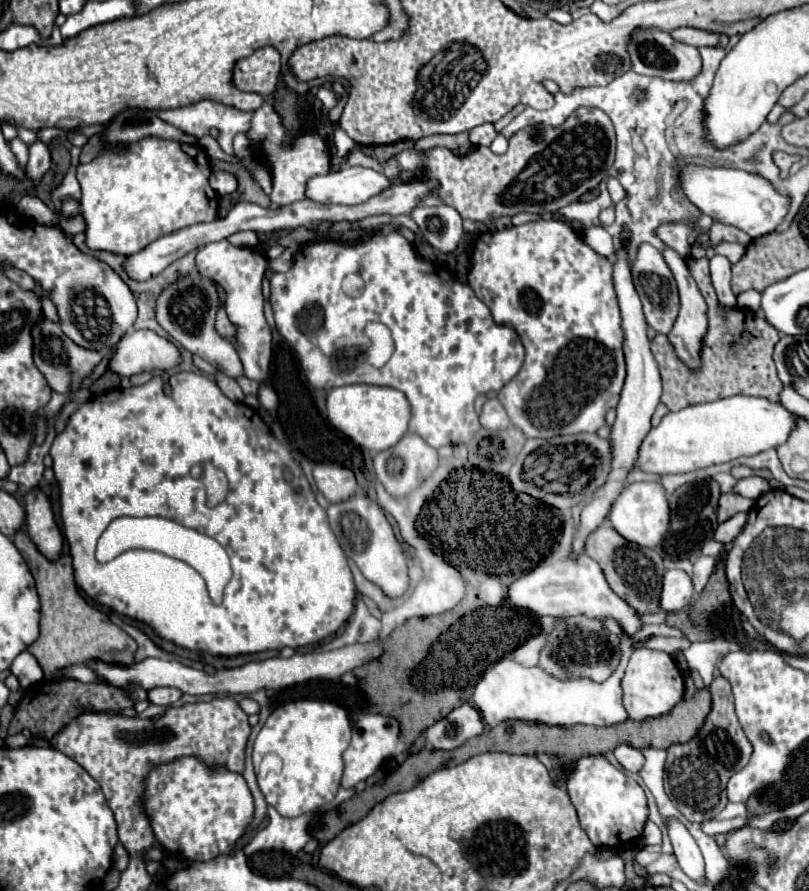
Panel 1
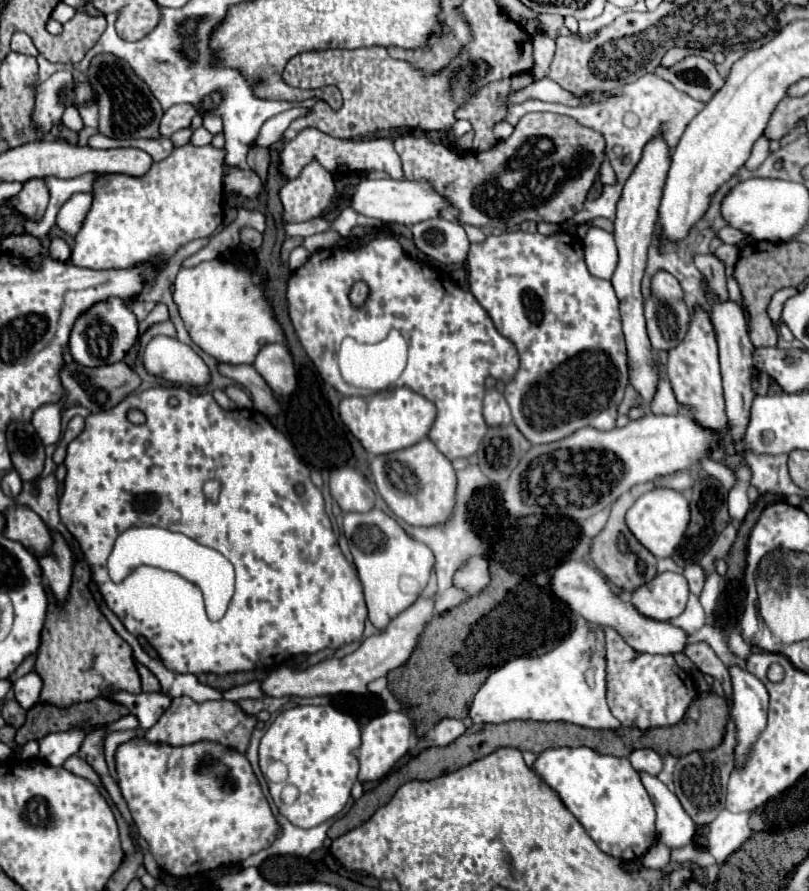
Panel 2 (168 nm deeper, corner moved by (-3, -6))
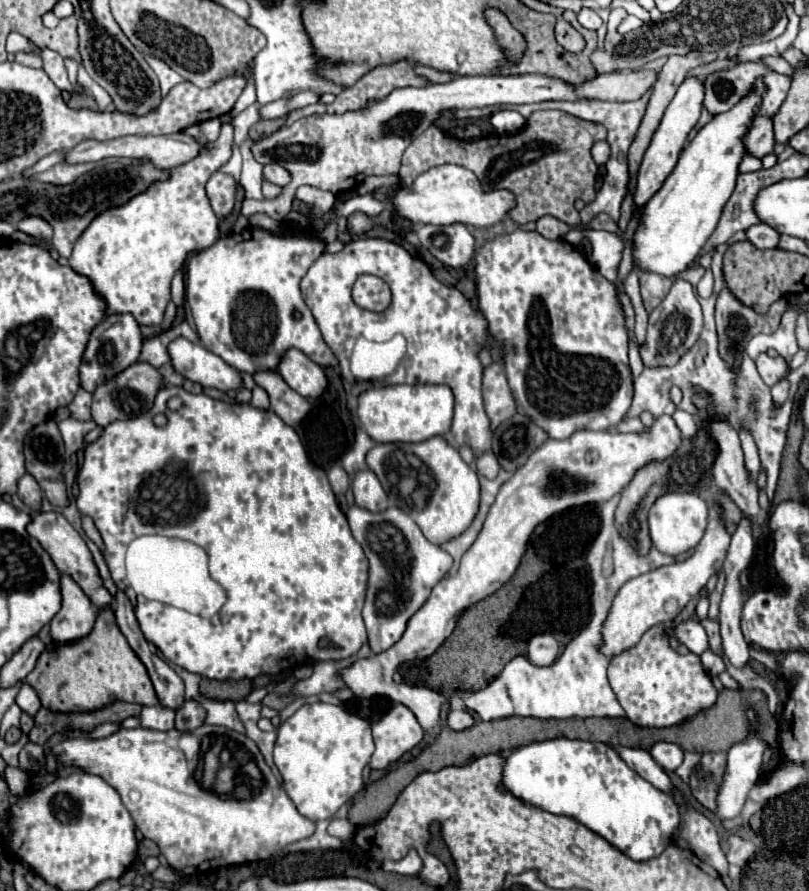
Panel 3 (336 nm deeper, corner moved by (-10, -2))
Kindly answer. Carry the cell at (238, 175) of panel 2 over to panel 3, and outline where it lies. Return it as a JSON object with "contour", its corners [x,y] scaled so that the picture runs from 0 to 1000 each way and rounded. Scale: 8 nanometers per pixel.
{"contour":[[[336,183],[334,187],[326,187],[326,199],[331,201],[331,203],[336,203],[336,205],[341,205],[341,208],[356,208],[358,205],[358,194],[349,187],[349,185],[344,185],[344,183]]]}

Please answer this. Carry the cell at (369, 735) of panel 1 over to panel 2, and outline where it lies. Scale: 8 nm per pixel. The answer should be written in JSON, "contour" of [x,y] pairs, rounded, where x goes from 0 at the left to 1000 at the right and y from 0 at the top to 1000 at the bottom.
{"contour":[[[481,798],[476,802],[459,807],[446,820],[446,836],[439,841],[439,850],[444,854],[441,874],[446,879],[473,874],[481,868],[481,863],[513,838],[515,832],[512,827],[509,810],[498,798]]]}

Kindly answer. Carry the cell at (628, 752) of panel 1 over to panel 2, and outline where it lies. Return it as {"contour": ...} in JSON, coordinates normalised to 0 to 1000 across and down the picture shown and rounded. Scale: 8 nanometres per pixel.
{"contour":[[[787,841],[778,847],[778,856],[780,861],[785,861],[785,865],[790,868],[802,868],[802,870],[812,870],[820,861],[817,850],[805,843],[805,841]]]}

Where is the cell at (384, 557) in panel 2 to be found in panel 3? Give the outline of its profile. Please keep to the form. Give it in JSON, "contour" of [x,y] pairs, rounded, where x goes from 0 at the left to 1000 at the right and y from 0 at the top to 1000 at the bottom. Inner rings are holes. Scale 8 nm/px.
{"contour":[[[443,567],[430,569],[430,587],[438,605],[447,612],[455,627],[455,661],[450,677],[450,699],[455,706],[455,724],[460,733],[482,728],[502,708],[504,695],[527,677],[532,663],[559,636],[556,623],[532,609],[519,591],[492,569],[480,569],[472,576],[452,574]],[[497,657],[499,661],[487,661]]]}

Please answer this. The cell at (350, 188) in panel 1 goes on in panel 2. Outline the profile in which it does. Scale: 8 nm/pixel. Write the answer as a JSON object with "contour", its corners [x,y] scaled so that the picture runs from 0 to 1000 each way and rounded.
{"contour":[[[446,201],[444,208],[436,212],[436,221],[431,226],[434,235],[451,241],[464,244],[476,250],[496,250],[496,253],[513,253],[525,246],[540,244],[540,239],[553,232],[553,226],[543,221],[530,205],[525,203],[488,203],[488,201]]]}

